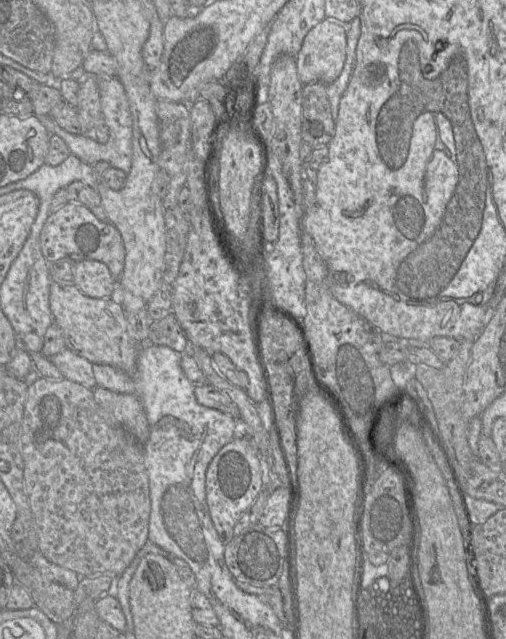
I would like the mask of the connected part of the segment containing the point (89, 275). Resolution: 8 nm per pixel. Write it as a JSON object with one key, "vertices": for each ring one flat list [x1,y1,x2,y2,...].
{"vertices":[[97,260,76,262,73,270,74,285,91,298,116,296,116,279,108,266]]}

